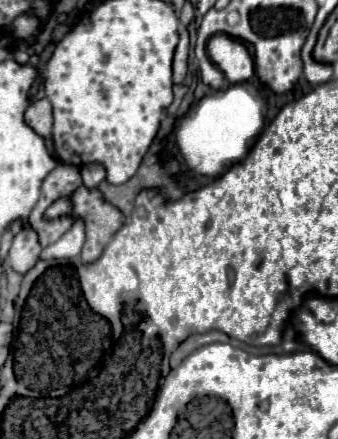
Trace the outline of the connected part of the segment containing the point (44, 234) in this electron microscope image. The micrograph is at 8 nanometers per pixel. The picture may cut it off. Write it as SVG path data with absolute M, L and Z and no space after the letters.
M37 210L29 218L29 226L39 234L39 240L55 240L57 236L63 236L73 224L73 218L57 218L57 220L43 220L43 214L37 214Z

